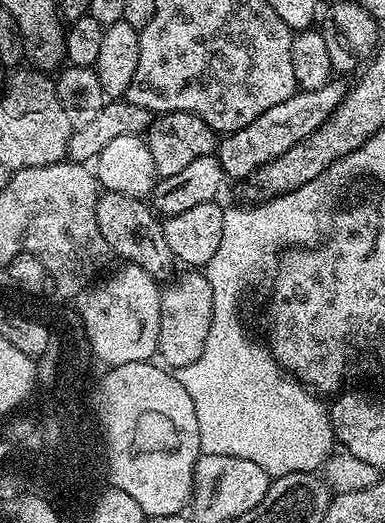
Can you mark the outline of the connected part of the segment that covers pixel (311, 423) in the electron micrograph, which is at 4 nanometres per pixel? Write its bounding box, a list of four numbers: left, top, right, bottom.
[176,181,335,477]

